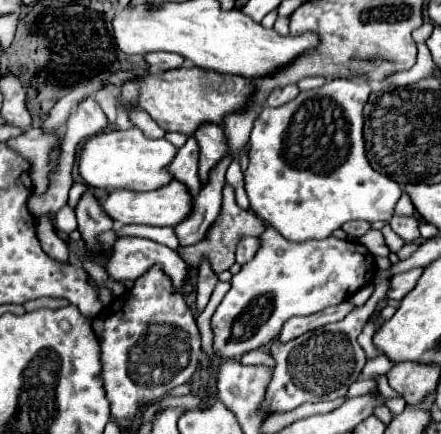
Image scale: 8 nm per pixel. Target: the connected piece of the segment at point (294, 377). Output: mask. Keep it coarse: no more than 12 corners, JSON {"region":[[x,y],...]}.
{"region":[[390,281],[342,321],[270,345],[264,409],[344,397],[366,355],[358,343]]}

